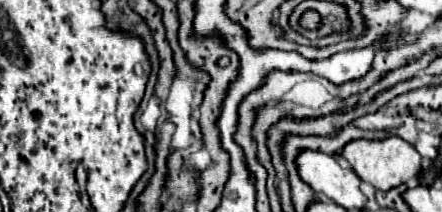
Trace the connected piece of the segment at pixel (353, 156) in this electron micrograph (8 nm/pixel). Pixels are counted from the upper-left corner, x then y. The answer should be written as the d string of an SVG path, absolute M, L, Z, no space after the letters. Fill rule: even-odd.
M389 136L383 140L365 140L365 138L351 140L341 148L339 154L351 164L351 168L355 170L355 174L361 180L373 184L377 190L389 190L411 178L417 178L417 174L421 170L419 152L399 136Z

